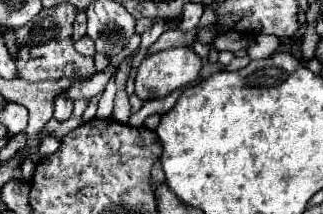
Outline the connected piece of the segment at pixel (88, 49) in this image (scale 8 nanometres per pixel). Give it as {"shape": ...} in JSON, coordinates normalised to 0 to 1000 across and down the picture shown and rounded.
{"shape":[[[251,173],[251,182],[226,192],[226,220],[232,220],[238,248],[251,248],[251,257],[276,257],[276,266],[294,257],[294,210],[288,210],[288,192],[282,192],[276,173]]]}

